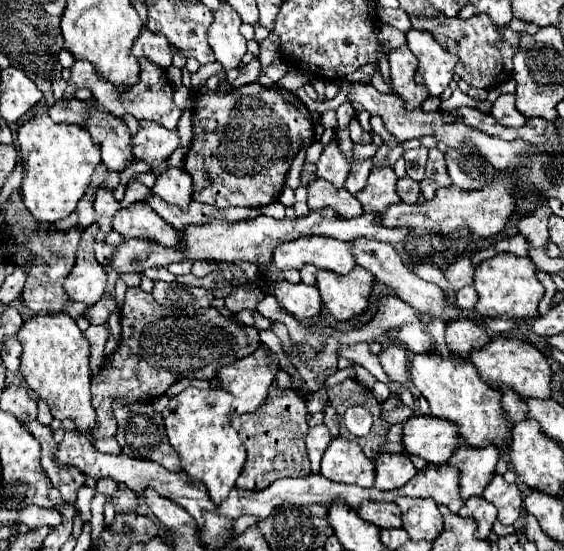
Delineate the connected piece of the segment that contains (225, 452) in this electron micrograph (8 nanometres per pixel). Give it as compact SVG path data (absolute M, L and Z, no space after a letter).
M188 386L180 394L170 398L166 410L162 412L168 440L172 448L180 454L182 470L192 478L202 480L208 486L210 498L216 504L220 504L228 496L246 462L246 448L240 442L238 432L230 426L230 412L232 394L228 394L228 390L200 390L194 386Z

